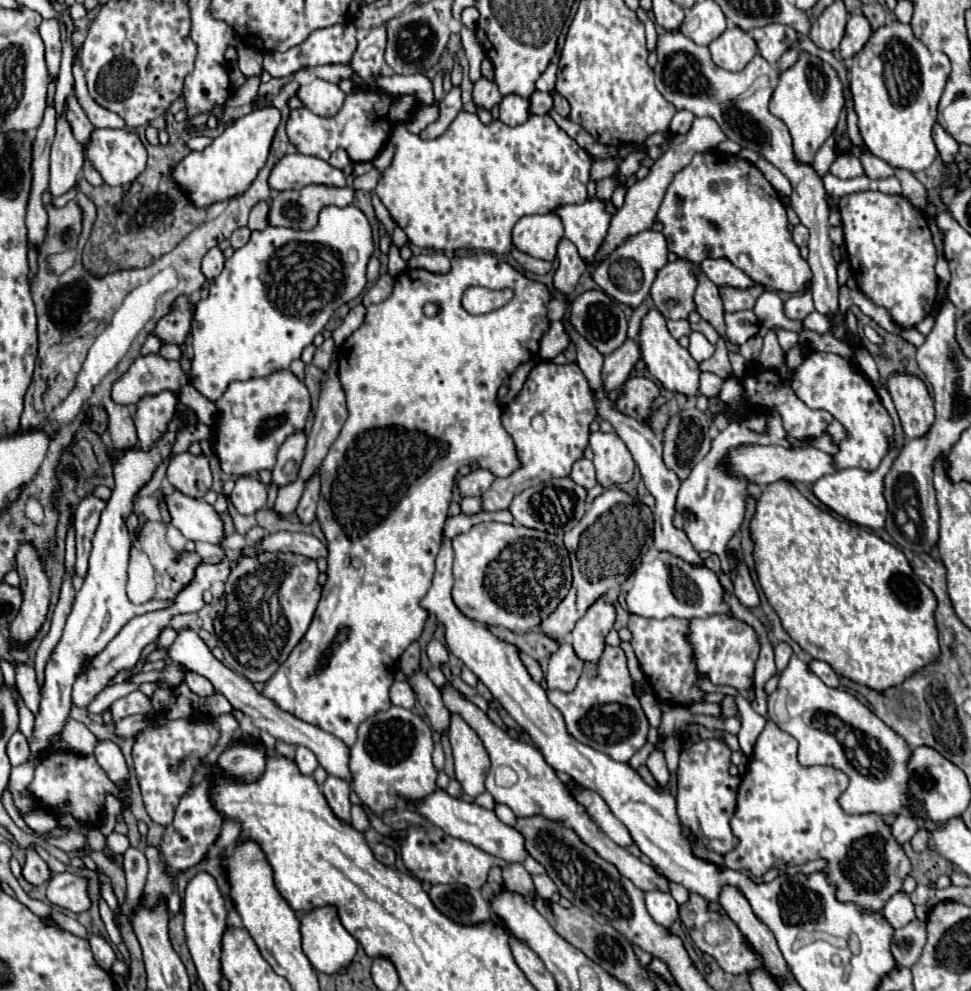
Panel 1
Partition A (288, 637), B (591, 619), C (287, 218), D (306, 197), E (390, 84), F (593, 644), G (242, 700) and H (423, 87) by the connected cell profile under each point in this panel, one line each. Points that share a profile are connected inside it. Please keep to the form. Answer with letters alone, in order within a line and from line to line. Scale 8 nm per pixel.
A
B F
C D
E H
G

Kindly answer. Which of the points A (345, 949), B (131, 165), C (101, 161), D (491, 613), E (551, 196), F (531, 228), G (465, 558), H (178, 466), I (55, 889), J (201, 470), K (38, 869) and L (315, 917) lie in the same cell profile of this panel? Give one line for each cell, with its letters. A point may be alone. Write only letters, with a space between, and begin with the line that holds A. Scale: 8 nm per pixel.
A L
B C
D G
E
F
H J
I
K

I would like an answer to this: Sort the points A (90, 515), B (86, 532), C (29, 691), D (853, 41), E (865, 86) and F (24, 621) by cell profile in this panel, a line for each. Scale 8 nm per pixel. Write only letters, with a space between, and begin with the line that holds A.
A B
C
D
E
F

